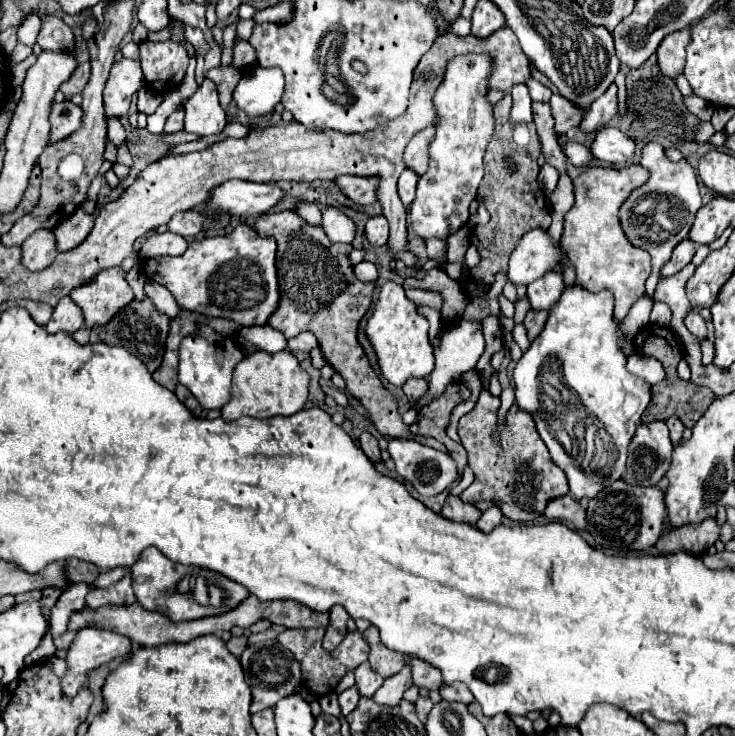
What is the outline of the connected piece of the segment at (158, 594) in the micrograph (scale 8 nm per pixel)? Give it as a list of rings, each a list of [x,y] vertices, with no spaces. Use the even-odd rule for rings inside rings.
[[[146,548],[142,556],[132,564],[132,588],[136,602],[150,612],[162,612],[172,622],[182,620],[200,620],[208,616],[220,616],[234,610],[250,592],[232,582],[230,578],[198,568],[198,566],[184,566],[168,560],[158,548]]]

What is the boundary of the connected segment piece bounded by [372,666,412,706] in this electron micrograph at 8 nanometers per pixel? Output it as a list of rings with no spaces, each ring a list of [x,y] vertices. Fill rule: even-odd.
[[[404,666],[396,676],[384,680],[384,684],[380,686],[380,690],[372,700],[376,700],[376,704],[382,704],[382,706],[398,706],[402,700],[402,694],[410,686],[412,686],[412,674],[410,674],[410,668]]]

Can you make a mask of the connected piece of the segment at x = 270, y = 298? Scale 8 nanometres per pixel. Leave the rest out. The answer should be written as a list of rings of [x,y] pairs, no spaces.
[[[238,224],[230,234],[202,238],[188,244],[182,256],[156,256],[140,260],[138,268],[148,280],[170,290],[178,306],[208,318],[226,318],[240,326],[264,326],[276,312],[280,292],[276,274],[276,242],[262,238],[248,224]]]

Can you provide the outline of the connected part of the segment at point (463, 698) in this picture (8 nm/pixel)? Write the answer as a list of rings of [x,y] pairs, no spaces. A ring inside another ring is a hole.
[[[452,682],[452,684],[444,684],[440,688],[440,696],[448,702],[462,702],[462,704],[470,704],[474,700],[472,692],[468,690],[466,684],[462,682]]]

